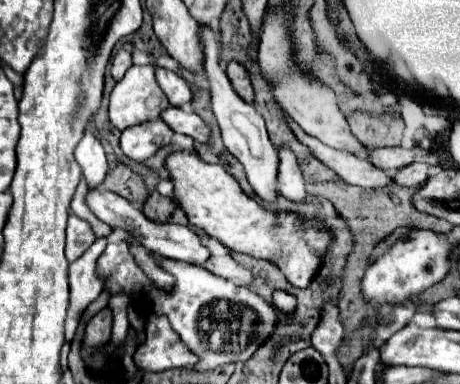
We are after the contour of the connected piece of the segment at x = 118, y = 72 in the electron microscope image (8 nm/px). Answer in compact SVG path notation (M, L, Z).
M124 43L124 45L116 51L116 55L114 55L114 59L112 59L112 69L110 69L110 73L112 73L114 81L120 81L120 79L124 77L124 73L126 73L128 67L132 67L132 43Z

